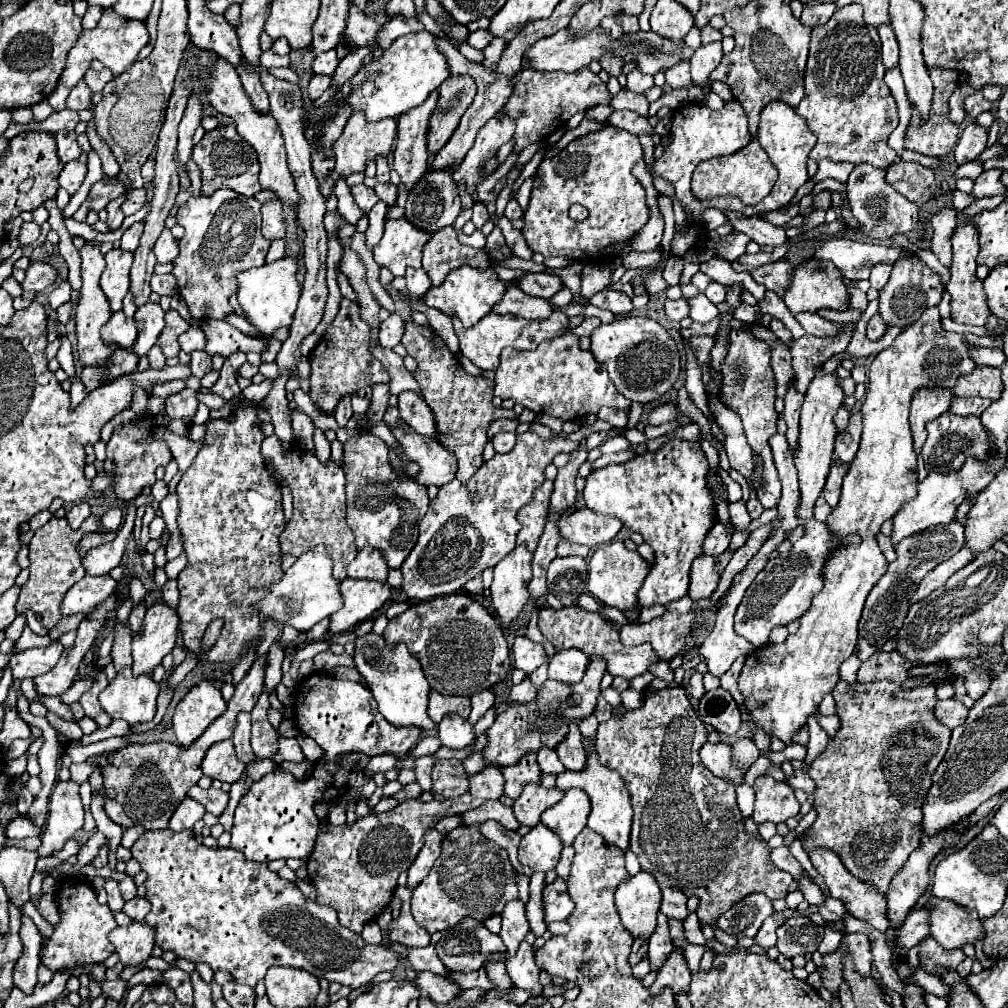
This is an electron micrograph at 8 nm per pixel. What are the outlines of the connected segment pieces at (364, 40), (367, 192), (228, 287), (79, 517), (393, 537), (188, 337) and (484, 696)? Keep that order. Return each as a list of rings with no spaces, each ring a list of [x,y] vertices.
[[[355,7],[349,9],[349,19],[347,19],[347,29],[343,39],[347,41],[349,49],[355,49],[359,45],[373,45],[377,29],[387,21],[389,17],[385,15],[385,7],[381,7],[375,15],[365,15],[363,11],[357,11]]]
[[[355,185],[355,187],[351,187],[351,195],[353,195],[355,203],[359,205],[359,209],[361,209],[363,213],[371,211],[371,207],[379,201],[379,197],[375,195],[375,191],[369,189],[369,187],[365,187],[365,185]]]
[[[221,187],[209,197],[191,197],[177,211],[177,223],[185,229],[179,241],[179,255],[173,261],[179,295],[185,299],[195,319],[223,319],[233,313],[229,297],[237,293],[237,275],[251,267],[261,267],[271,241],[261,235],[261,203]]]
[[[79,501],[75,503],[69,511],[67,511],[67,521],[69,521],[69,527],[73,529],[79,529],[81,523],[91,515],[91,509],[89,509],[89,503],[87,501]]]
[[[359,431],[343,445],[343,469],[347,475],[347,525],[355,533],[355,545],[357,549],[363,547],[375,547],[381,551],[389,567],[401,567],[405,557],[411,553],[413,545],[417,543],[419,535],[419,521],[427,513],[429,497],[427,487],[421,487],[421,483],[413,483],[407,475],[393,475],[393,467],[389,467],[389,449],[387,445],[375,437],[371,431]]]
[[[191,327],[189,331],[185,331],[183,335],[179,335],[179,345],[185,353],[191,353],[195,349],[203,349],[205,347],[205,335],[201,327]]]
[[[485,689],[485,691],[481,691],[481,693],[477,693],[477,695],[473,695],[471,697],[471,715],[469,715],[469,723],[471,725],[475,725],[491,707],[495,705],[495,695],[493,695],[493,691],[491,689]]]

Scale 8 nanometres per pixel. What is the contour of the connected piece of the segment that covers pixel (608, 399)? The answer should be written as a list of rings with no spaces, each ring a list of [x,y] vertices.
[[[573,333],[545,341],[533,351],[517,351],[507,347],[501,353],[499,369],[495,371],[495,395],[501,399],[513,399],[539,415],[553,415],[563,421],[583,419],[585,415],[597,413],[605,405],[615,409],[631,407],[629,399],[613,387],[605,367],[593,359],[591,351],[579,347],[577,335]]]

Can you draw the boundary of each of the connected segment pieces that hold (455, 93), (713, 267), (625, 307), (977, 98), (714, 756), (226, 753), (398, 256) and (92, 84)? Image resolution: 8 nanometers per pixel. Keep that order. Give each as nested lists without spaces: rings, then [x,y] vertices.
[[[449,75],[439,87],[439,103],[429,123],[427,151],[435,155],[449,141],[453,131],[459,125],[461,115],[467,111],[469,103],[475,97],[475,81],[469,75]]]
[[[713,257],[711,261],[705,261],[699,265],[699,269],[709,275],[713,281],[721,283],[721,285],[731,285],[731,283],[743,283],[747,291],[751,291],[751,295],[755,299],[763,299],[765,295],[765,285],[757,283],[751,273],[737,273],[733,267],[731,267],[731,261],[725,261],[725,259],[719,259],[719,257]]]
[[[611,287],[593,295],[593,305],[599,309],[607,309],[615,315],[627,315],[633,309],[631,299],[623,291],[615,291]]]
[[[979,91],[973,93],[973,95],[969,95],[969,97],[965,97],[965,111],[971,117],[977,117],[979,113],[989,111],[989,109],[991,109],[991,101],[987,101]]]
[[[705,743],[699,751],[701,755],[701,761],[703,765],[717,777],[725,779],[729,777],[733,783],[741,783],[741,775],[745,771],[739,771],[731,765],[731,745],[725,745],[725,743]]]
[[[227,739],[209,747],[201,769],[211,779],[219,779],[223,783],[235,783],[243,773],[245,765],[237,759],[231,739]]]
[[[387,219],[385,233],[373,249],[375,261],[391,269],[393,275],[405,275],[407,267],[421,267],[421,253],[433,233],[413,227],[409,219]]]
[[[104,68],[99,72],[93,69],[89,69],[84,75],[85,82],[93,93],[101,92],[104,86],[114,78],[115,76],[111,72],[111,70],[107,68]]]

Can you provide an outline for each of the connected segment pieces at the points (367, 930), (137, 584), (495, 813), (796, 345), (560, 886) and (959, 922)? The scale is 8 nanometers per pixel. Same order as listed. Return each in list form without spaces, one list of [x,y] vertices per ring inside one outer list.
[[[372,921],[367,927],[363,927],[361,937],[363,937],[365,943],[379,945],[381,943],[381,929],[379,929],[379,925],[375,921]]]
[[[131,577],[131,581],[129,581],[129,597],[131,597],[133,605],[137,605],[145,597],[145,587],[143,587],[139,577]]]
[[[489,801],[489,803],[483,803],[481,807],[473,809],[473,811],[467,811],[465,815],[461,815],[463,823],[465,825],[477,825],[477,823],[483,823],[485,819],[493,819],[497,823],[501,823],[503,827],[507,829],[513,829],[517,831],[519,823],[511,811],[511,807],[505,807],[501,801]]]
[[[841,331],[837,339],[833,337],[811,337],[803,335],[797,341],[791,341],[789,349],[793,355],[793,369],[797,373],[797,391],[805,393],[809,383],[813,381],[813,375],[819,365],[823,365],[831,355],[841,353],[847,349],[847,343],[851,341],[849,331]]]
[[[557,877],[553,883],[545,885],[543,889],[543,903],[545,903],[545,921],[565,921],[573,911],[573,901],[567,893],[567,883]]]
[[[931,897],[925,911],[929,911],[929,935],[945,949],[963,947],[983,937],[979,915],[965,911],[959,903]]]

